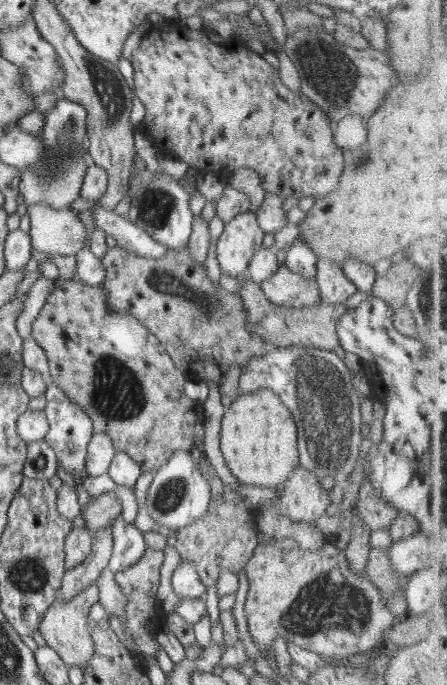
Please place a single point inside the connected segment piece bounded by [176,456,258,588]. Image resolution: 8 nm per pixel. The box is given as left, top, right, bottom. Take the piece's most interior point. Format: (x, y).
(223, 537)

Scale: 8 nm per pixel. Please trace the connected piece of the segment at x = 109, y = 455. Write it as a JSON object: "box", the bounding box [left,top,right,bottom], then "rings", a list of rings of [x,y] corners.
{"box":[84,432,117,477],"rings":[[[94,432],[84,462],[88,476],[97,477],[108,473],[108,468],[117,452],[112,446],[112,440],[105,433]]]}

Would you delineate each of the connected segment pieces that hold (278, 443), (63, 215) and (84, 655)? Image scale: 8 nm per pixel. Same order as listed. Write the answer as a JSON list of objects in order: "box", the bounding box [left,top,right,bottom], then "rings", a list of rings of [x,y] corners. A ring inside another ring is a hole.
[{"box":[220,389,298,488],"rings":[[[270,389],[237,394],[221,420],[220,450],[232,476],[242,487],[278,488],[298,467],[297,426],[292,416],[279,396]]]},{"box":[28,205,91,256],"rings":[[[28,205],[31,246],[44,254],[72,256],[88,245],[91,231],[84,227],[79,212],[55,210],[48,205]]]},{"box":[39,583,98,669],"rings":[[[92,583],[92,586],[88,585],[72,600],[62,600],[57,596],[39,624],[39,631],[46,640],[46,644],[58,653],[68,668],[74,666],[74,668],[84,669],[85,664],[94,654],[95,648],[90,633],[91,619],[88,616],[90,607],[98,602],[98,589],[96,584]]]}]

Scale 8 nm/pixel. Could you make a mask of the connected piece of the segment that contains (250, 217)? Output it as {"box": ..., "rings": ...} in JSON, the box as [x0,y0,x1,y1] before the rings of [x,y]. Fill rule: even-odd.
{"box":[216,211,265,277],"rings":[[[246,211],[225,223],[216,241],[216,256],[221,272],[239,277],[249,267],[254,253],[260,249],[265,231],[258,224],[256,213]]]}

